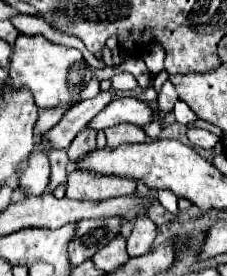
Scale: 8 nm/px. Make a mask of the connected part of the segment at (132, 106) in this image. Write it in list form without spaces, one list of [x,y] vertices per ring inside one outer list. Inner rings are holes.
[[[133,97],[115,98],[103,111],[89,123],[89,127],[103,131],[107,127],[113,127],[117,123],[133,123],[133,125],[147,125],[155,117],[155,111],[139,99]]]

